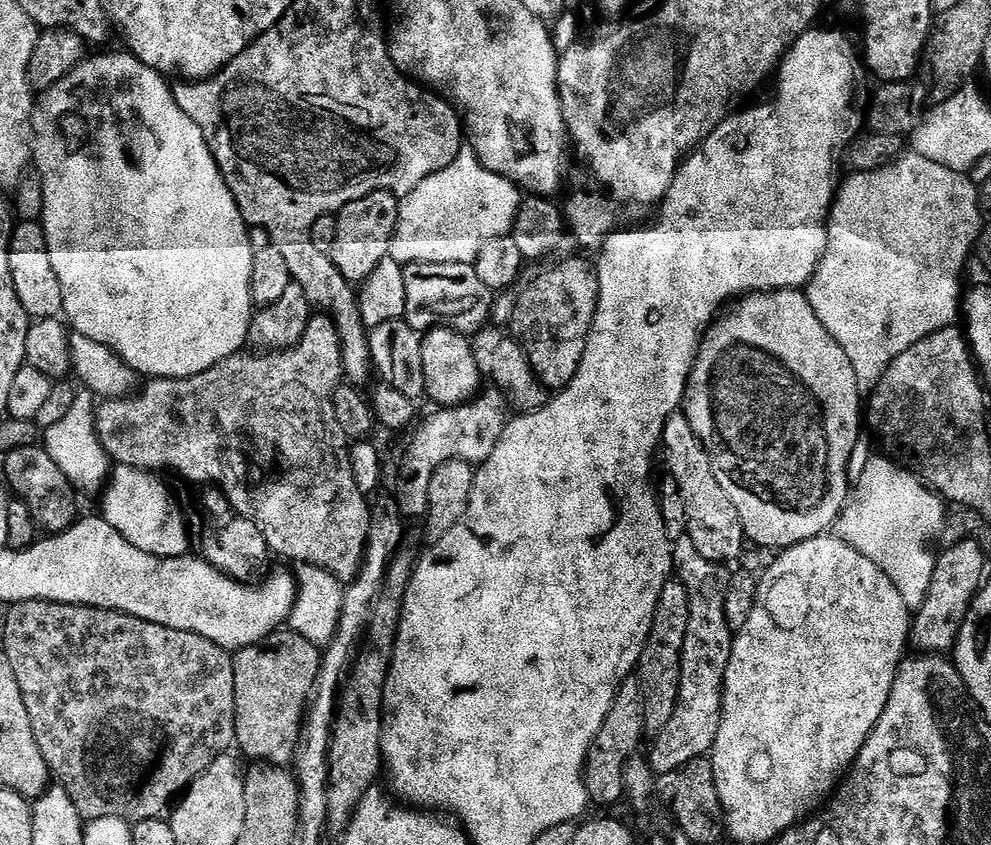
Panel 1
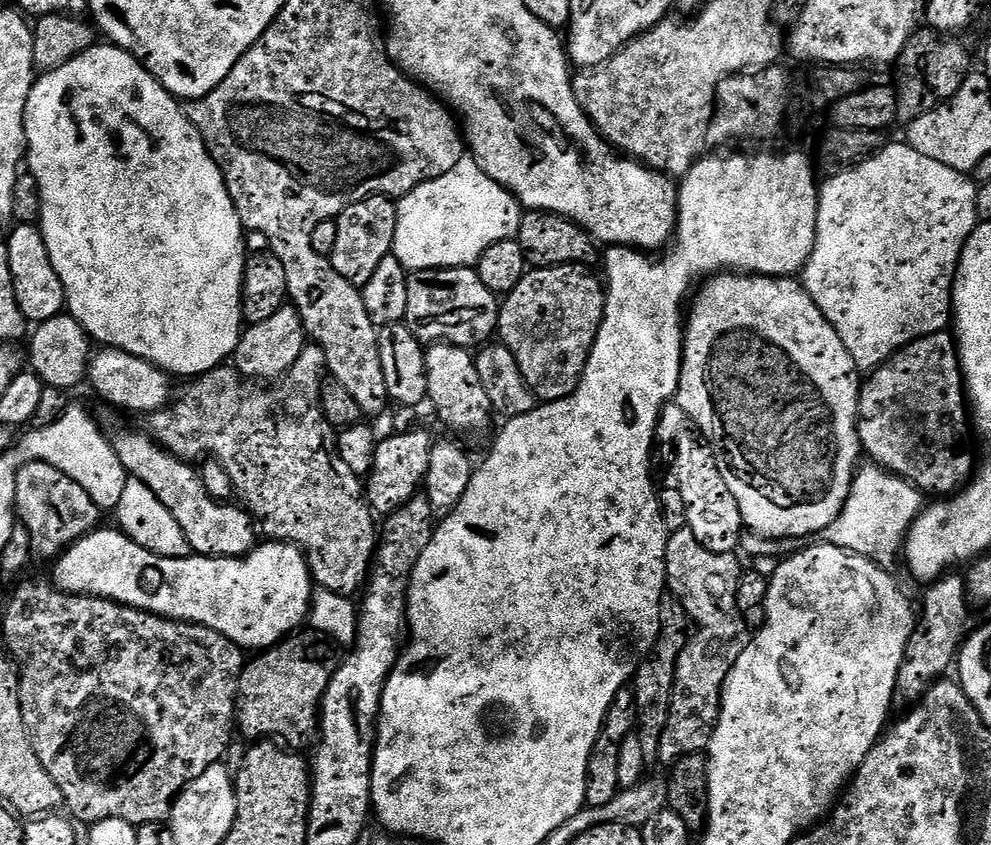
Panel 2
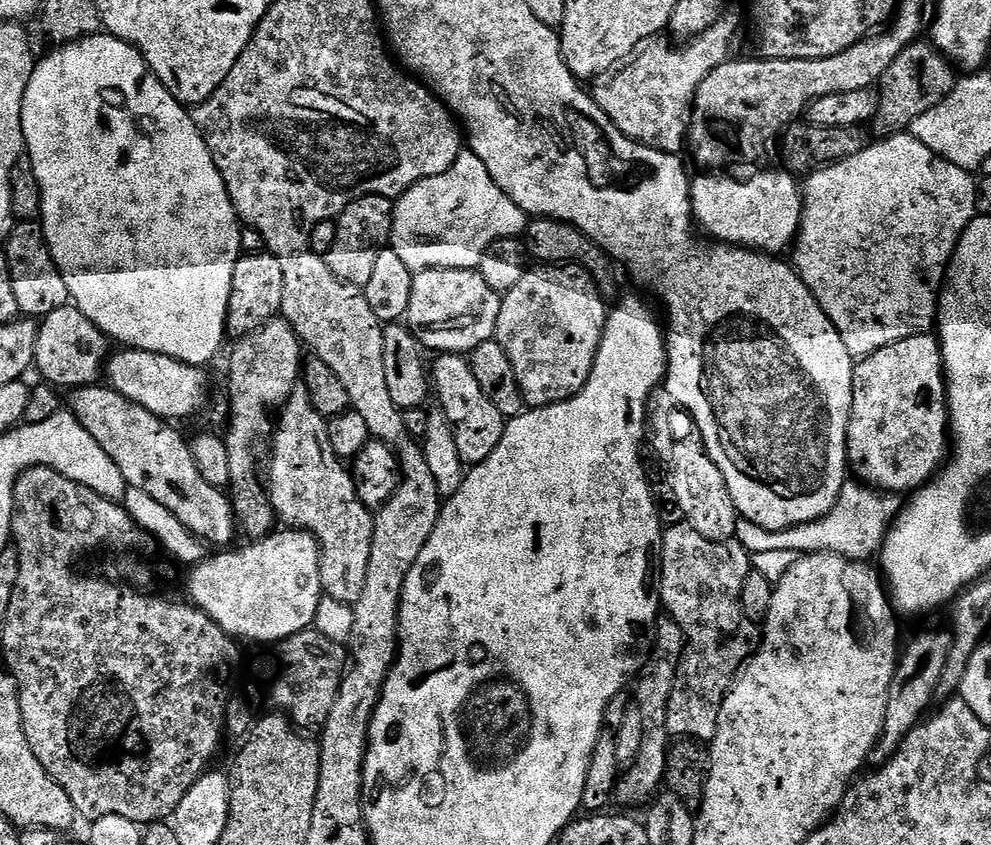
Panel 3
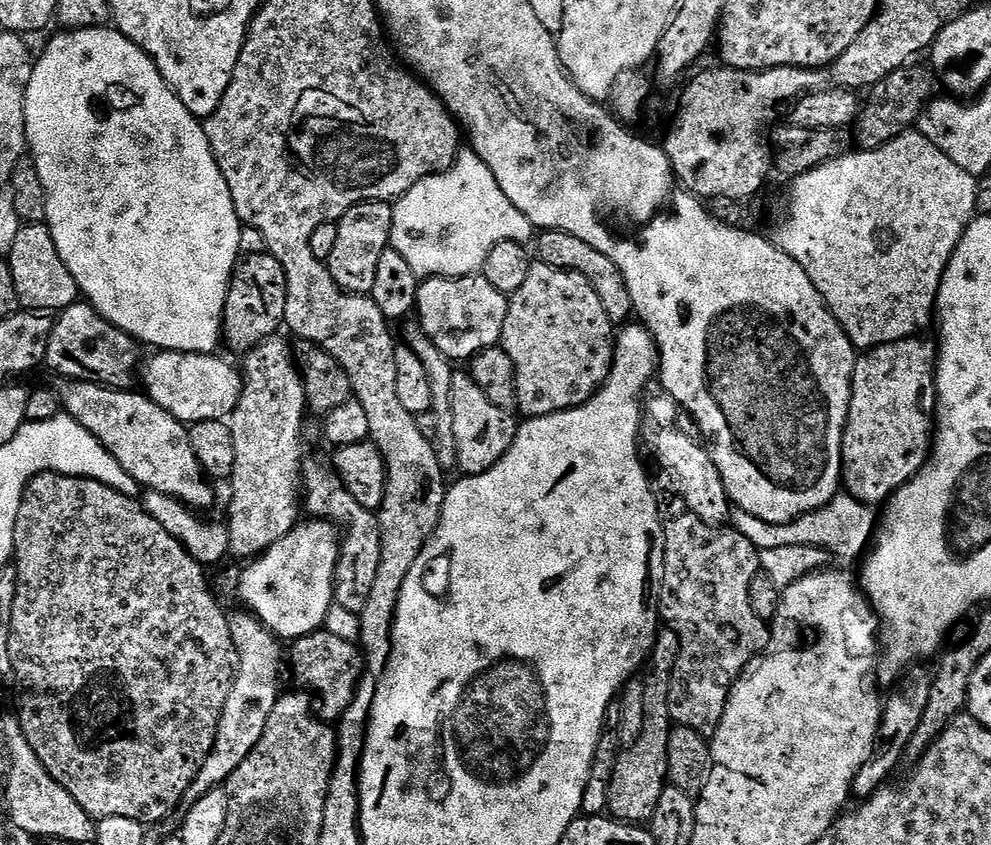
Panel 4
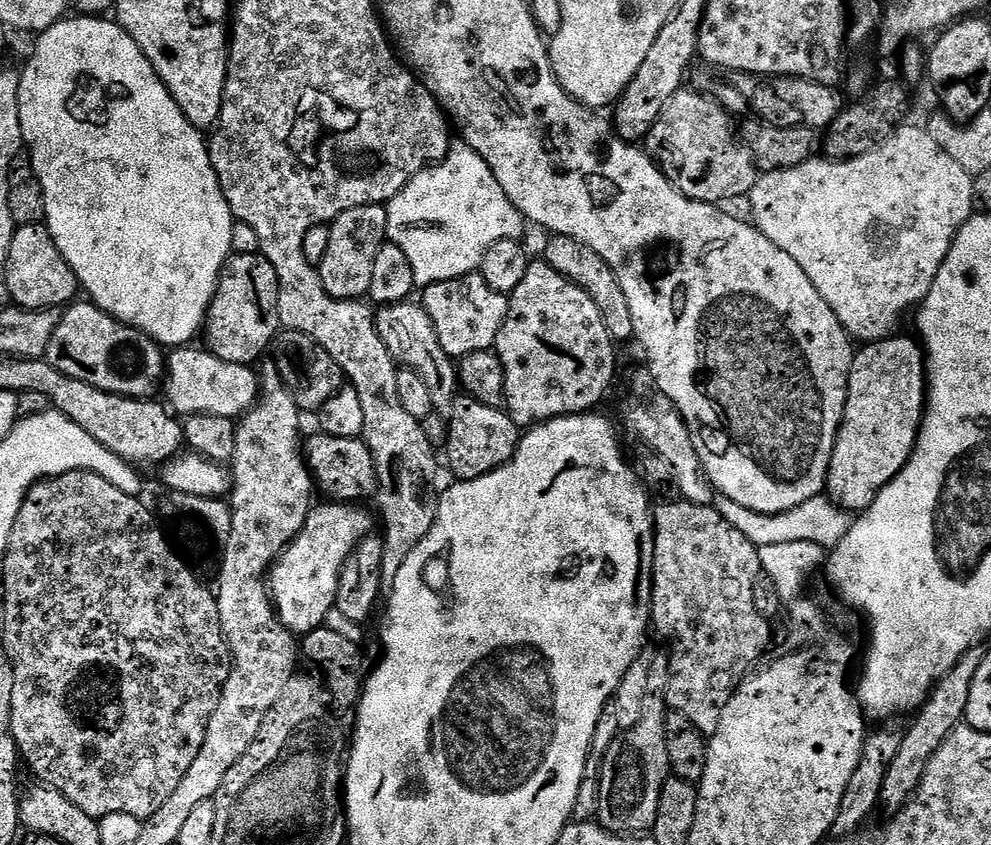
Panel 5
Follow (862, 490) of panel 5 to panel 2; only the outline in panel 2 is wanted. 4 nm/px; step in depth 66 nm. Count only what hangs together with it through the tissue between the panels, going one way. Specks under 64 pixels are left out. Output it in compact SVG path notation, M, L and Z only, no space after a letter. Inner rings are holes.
M945 330L938 334L930 334L921 340L915 340L913 344L900 348L887 360L881 368L875 369L872 376L863 381L860 386L860 415L856 421L856 429L860 435L860 447L863 455L877 468L882 468L886 472L891 472L893 476L901 476L904 480L909 480L915 488L919 488L921 493L929 494L933 492L933 497L948 498L960 491L968 483L974 472L974 460L972 464L972 452L964 448L964 435L970 432L970 416L966 411L966 389L964 386L964 374L960 370L960 357L956 347L956 341L951 331Z

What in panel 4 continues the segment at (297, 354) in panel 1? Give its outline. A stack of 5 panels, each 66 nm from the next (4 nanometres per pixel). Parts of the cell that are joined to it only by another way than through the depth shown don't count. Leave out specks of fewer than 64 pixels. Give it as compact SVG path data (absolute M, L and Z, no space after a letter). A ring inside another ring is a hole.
M305 463L302 468L302 504L305 509L312 508L311 515L318 520L326 520L343 529L340 560L336 563L336 586L334 600L339 607L360 613L370 598L374 577L378 574L380 561L380 517L366 510L344 488L339 476L331 467Z

